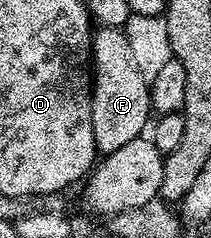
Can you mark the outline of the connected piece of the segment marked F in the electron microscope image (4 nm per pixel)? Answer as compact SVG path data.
M99 27L90 41L90 58L92 134L99 153L115 152L120 150L120 146L139 139L145 133L142 132L145 128L147 131L152 120L151 85L144 78L144 74L140 74L136 58L132 58L132 46L128 46L128 38L121 27Z

